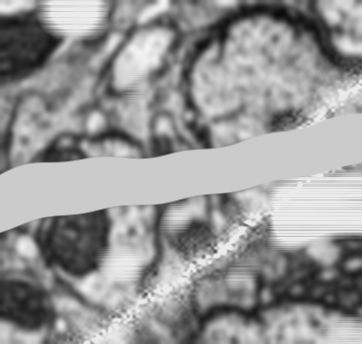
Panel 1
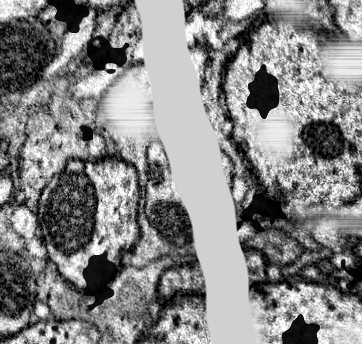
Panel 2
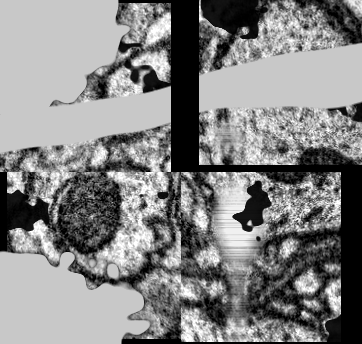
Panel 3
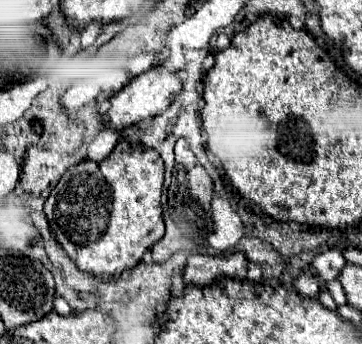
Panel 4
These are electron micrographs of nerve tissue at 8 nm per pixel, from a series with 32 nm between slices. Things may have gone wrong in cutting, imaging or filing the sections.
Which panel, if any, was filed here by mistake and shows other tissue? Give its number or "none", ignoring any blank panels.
none

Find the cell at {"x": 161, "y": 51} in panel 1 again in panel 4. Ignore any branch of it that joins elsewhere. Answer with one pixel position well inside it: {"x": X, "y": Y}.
{"x": 148, "y": 95}

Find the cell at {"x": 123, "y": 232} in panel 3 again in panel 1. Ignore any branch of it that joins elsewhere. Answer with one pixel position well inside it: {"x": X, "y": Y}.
{"x": 99, "y": 240}

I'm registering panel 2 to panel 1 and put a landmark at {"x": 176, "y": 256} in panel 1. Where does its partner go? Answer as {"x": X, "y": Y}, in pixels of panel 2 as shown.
{"x": 153, "y": 233}

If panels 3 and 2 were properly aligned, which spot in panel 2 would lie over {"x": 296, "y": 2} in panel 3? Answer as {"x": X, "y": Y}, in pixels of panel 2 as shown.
{"x": 291, "y": 26}

